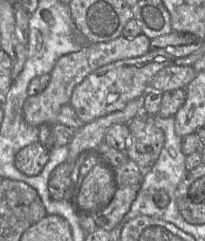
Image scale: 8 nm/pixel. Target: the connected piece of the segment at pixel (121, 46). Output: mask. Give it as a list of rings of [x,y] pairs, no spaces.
[[[143,34],[132,39],[126,39],[120,36],[104,43],[86,43],[81,50],[60,57],[50,72],[50,81],[47,87],[39,94],[28,96],[26,99],[23,106],[25,121],[29,125],[36,127],[45,123],[56,124],[60,109],[64,105],[69,104],[74,88],[80,84],[86,76],[96,69],[112,62],[145,55],[151,50],[150,41],[151,40]]]

